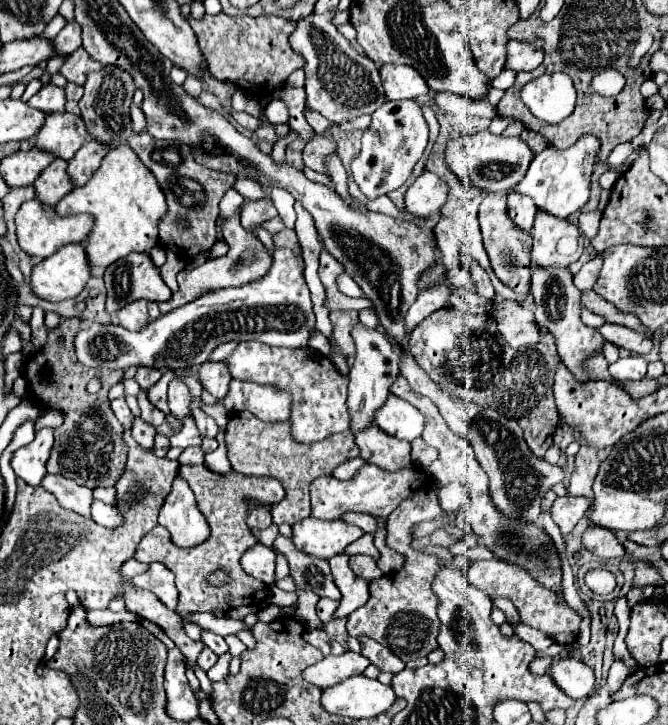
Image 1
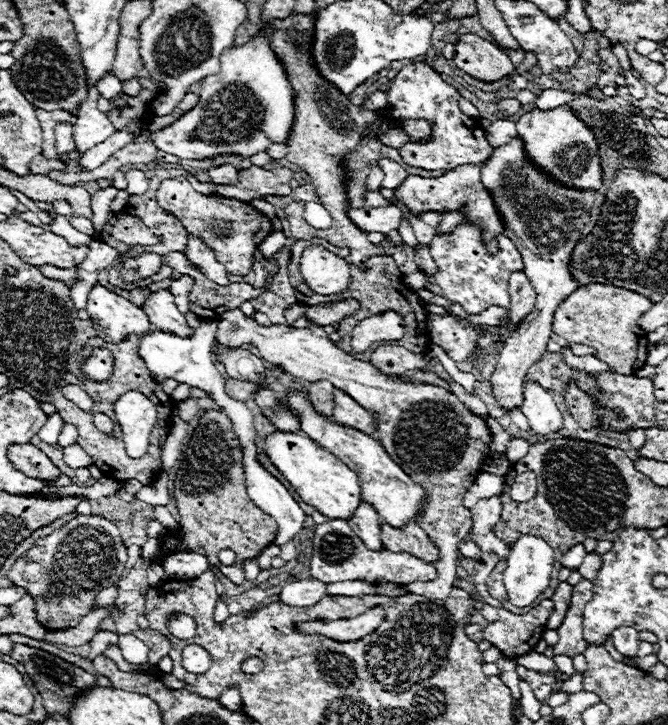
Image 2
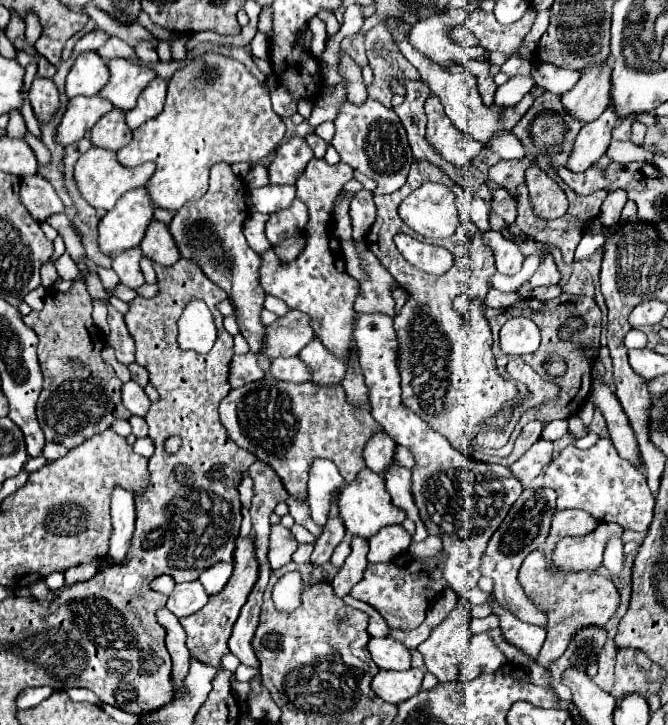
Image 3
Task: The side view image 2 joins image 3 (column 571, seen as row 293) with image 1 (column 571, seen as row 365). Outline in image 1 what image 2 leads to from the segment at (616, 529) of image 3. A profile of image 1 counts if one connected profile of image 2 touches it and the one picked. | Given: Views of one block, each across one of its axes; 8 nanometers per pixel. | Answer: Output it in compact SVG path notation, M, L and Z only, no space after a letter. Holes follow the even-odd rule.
M564 496L564 498L556 498L550 514L552 520L560 526L562 536L568 536L572 532L572 528L576 526L576 522L584 516L584 512L590 508L590 500L588 498L574 498L574 496Z

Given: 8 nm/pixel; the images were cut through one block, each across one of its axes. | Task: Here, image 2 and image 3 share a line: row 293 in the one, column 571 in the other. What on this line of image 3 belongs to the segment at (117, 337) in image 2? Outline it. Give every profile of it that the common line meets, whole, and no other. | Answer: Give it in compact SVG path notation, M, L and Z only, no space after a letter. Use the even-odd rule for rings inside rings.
M610 62L586 66L578 84L562 96L564 108L584 124L596 120L610 104L610 76Z

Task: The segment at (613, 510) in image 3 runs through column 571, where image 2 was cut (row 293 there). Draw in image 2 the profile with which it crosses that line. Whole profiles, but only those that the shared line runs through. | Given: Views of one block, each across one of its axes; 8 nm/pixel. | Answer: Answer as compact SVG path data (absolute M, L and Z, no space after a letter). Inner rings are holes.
M458 224L452 234L438 236L430 242L430 254L438 264L438 284L444 290L444 296L452 302L464 306L466 312L478 314L490 306L506 308L510 306L508 280L510 274L522 270L522 256L512 240L498 236L500 252L494 256L480 244L480 230L476 226Z

